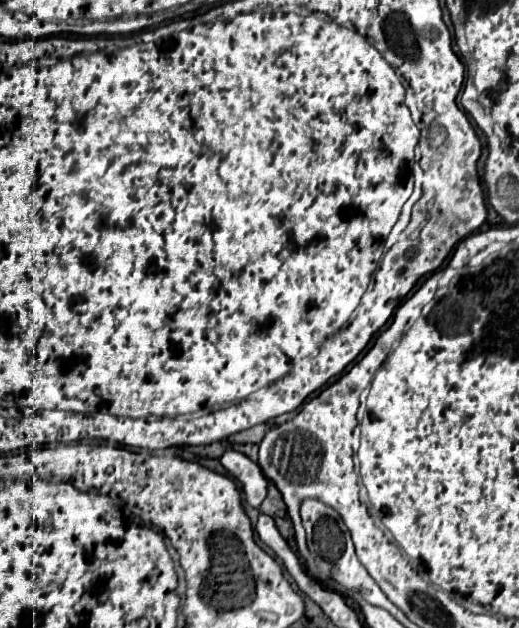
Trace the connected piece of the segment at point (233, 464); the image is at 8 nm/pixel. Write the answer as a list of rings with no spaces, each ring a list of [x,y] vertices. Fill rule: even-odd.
[[[227,450],[221,456],[221,464],[235,480],[239,480],[239,484],[243,484],[243,494],[247,504],[259,508],[263,498],[267,496],[267,478],[263,476],[261,468],[245,454],[235,450]]]

